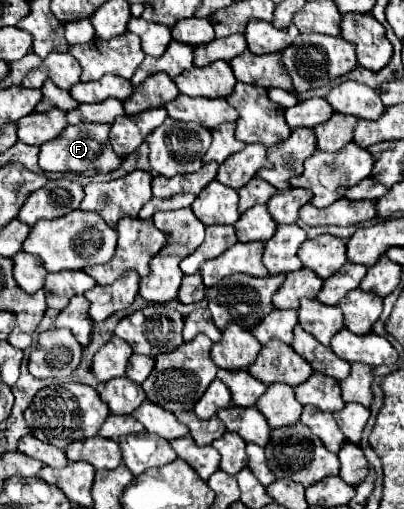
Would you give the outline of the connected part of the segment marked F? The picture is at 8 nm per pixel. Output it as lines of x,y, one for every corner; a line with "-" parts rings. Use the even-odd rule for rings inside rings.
79,123
69,125
57,139
41,145
39,153
39,167
43,171
69,171
75,175
97,175
97,173
111,173
121,165
121,157
113,151
109,143
109,129
111,125
99,123

